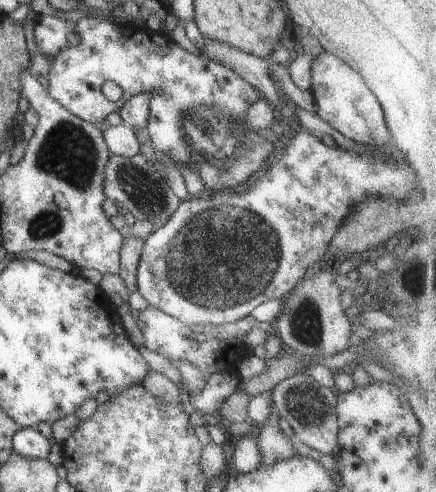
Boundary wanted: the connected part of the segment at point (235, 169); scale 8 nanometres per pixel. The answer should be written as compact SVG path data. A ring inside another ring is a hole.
M84 17L76 23L79 44L61 50L54 58L54 64L47 74L48 94L62 103L72 114L86 122L104 130L102 123L111 112L119 110L138 93L151 96L149 105L149 121L146 129L151 136L156 153L163 154L170 161L199 172L205 182L206 192L218 192L237 189L246 183L248 174L256 174L256 170L269 166L268 157L273 153L275 145L258 134L258 129L250 128L244 122L248 109L260 97L258 90L247 82L240 72L230 70L226 65L209 59L204 54L198 56L180 47L173 38L160 32L152 32L147 27L136 24L120 24L114 20L104 21L96 17ZM106 81L114 81L123 90L117 101L107 102L101 86Z

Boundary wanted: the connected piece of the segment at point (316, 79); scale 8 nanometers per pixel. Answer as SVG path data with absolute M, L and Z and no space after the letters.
M327 53L317 54L311 62L311 85L317 114L328 122L334 130L362 146L378 146L390 144L392 141L385 114L374 93L364 83L358 71L350 68L341 58Z

